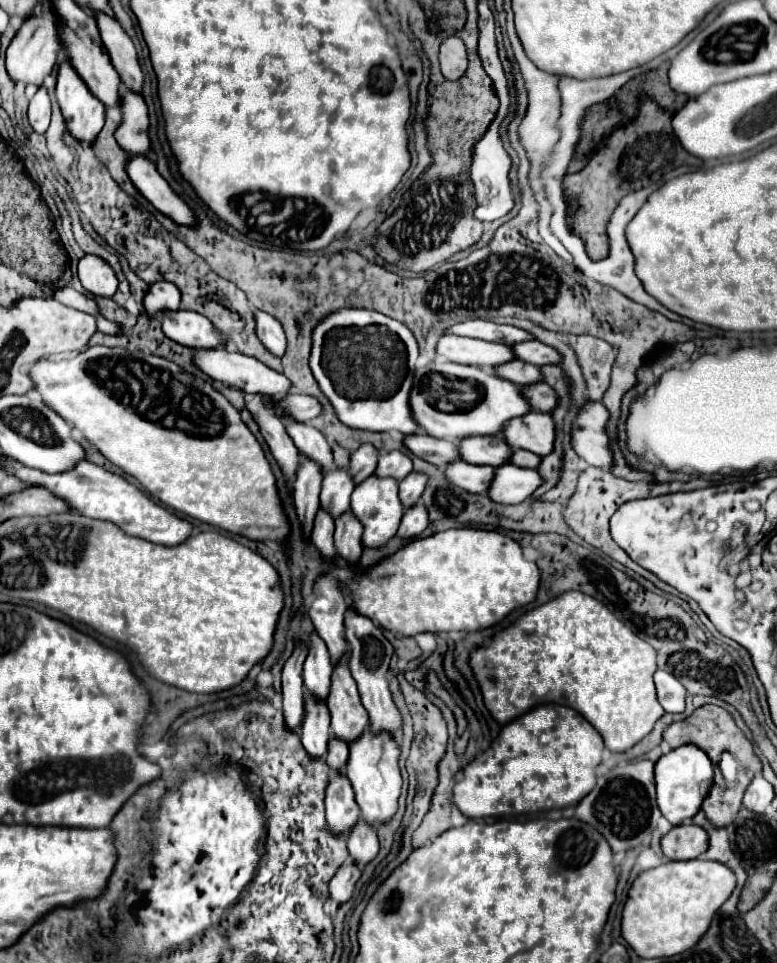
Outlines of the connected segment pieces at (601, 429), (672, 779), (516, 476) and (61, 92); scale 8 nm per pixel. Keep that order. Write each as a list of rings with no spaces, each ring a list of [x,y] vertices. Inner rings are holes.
[[[587,403],[575,419],[573,447],[581,459],[593,467],[609,471],[613,467],[611,437],[607,433],[609,411],[603,403]]]
[[[681,745],[667,755],[663,755],[655,765],[655,781],[657,781],[657,803],[663,817],[671,825],[681,825],[685,819],[691,819],[701,809],[705,799],[709,781],[713,779],[713,765],[705,751],[695,745]]]
[[[501,465],[495,469],[493,485],[489,487],[489,497],[503,505],[513,505],[529,499],[537,487],[543,485],[543,477],[537,469],[523,469],[517,465]]]
[[[63,61],[57,71],[57,101],[69,133],[89,147],[103,129],[105,105],[93,97],[69,61]]]

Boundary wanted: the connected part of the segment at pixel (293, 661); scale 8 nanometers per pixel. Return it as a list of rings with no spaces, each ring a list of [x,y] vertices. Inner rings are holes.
[[[299,645],[283,667],[283,719],[285,729],[289,729],[291,733],[301,729],[305,717],[305,689],[301,679],[305,657],[307,647]]]

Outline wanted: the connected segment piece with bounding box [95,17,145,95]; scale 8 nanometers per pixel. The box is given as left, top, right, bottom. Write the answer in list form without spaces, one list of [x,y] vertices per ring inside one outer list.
[[[95,17],[95,19],[99,25],[99,31],[101,31],[103,45],[111,57],[113,67],[121,75],[125,89],[141,95],[145,77],[139,67],[139,59],[137,59],[133,41],[129,39],[129,35],[123,31],[123,27],[117,21],[109,21],[107,17]]]

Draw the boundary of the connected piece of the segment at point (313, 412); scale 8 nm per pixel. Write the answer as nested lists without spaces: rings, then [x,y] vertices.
[[[287,395],[287,399],[279,401],[279,407],[283,413],[303,423],[311,423],[313,419],[323,415],[321,403],[309,395]]]

